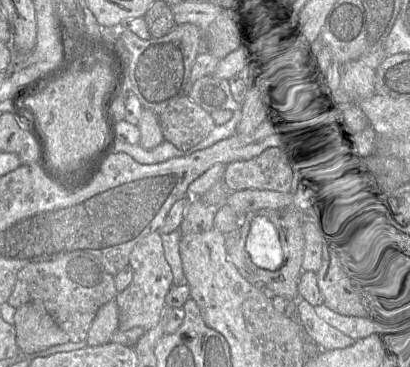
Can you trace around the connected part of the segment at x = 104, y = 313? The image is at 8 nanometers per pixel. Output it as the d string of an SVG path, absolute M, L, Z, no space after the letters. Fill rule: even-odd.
M112 299L98 309L86 338L88 346L111 342L112 335L118 330L118 323L119 309L116 300Z

